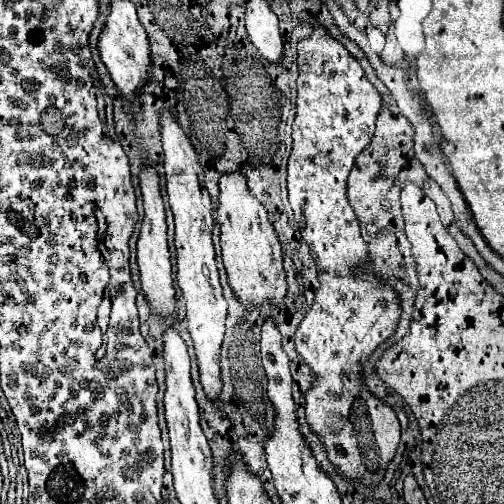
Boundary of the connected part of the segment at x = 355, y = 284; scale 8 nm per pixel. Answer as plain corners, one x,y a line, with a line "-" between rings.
314,24
312,34
298,42
298,70
298,106
296,120
292,124
294,146
288,158
288,200
300,226
300,234
320,266
322,282
308,316
304,316
296,332
296,350
316,374
314,386
306,392
306,422
322,440
328,460
342,478
376,488
396,454
400,424
394,410
368,392
366,384
360,380
360,372
368,356
396,330
400,298
396,290
384,286
368,268
370,258
366,242
360,236
358,218
346,196
346,180
354,166
354,158
370,144
374,136
374,122
382,108
382,96
364,76
360,62
338,40
334,40
322,24

